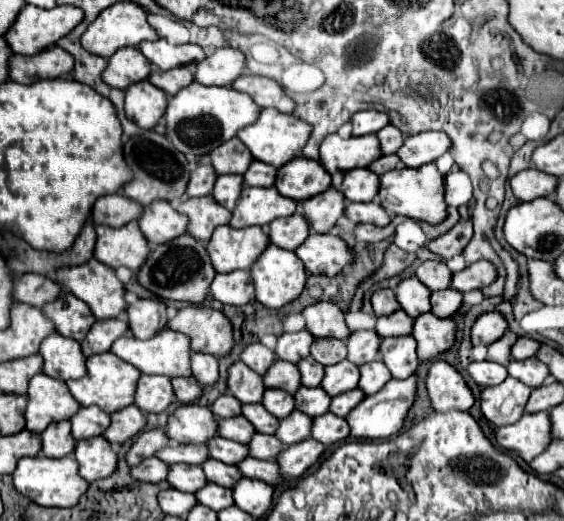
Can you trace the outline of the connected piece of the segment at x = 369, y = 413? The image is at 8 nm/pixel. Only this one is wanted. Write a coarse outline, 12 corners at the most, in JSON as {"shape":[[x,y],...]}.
{"shape":[[416,375],[390,379],[346,421],[356,439],[396,435],[416,395]]}

